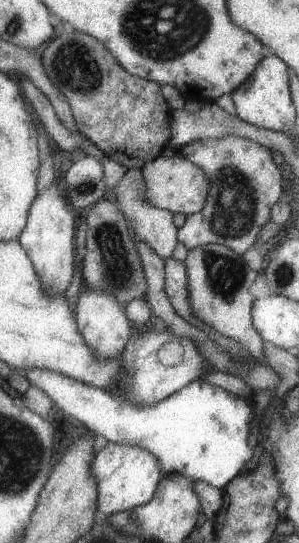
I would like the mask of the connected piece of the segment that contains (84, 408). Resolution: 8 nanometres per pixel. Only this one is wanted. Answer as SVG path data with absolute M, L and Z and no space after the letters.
M32 368L23 373L30 385L44 392L56 407L68 416L72 416L75 423L84 425L89 433L94 436L100 434L109 442L136 446L150 452L160 462L160 472L163 476L176 472L192 481L203 481L212 487L223 489L235 475L239 474L243 464L253 455L254 447L251 448L247 442L252 428L250 422L254 420L253 405L244 398L234 396L218 386L212 386L203 377L192 380L190 384L158 400L156 404L138 406L130 400L112 396L110 392L82 384L80 380L72 380L56 372Z

